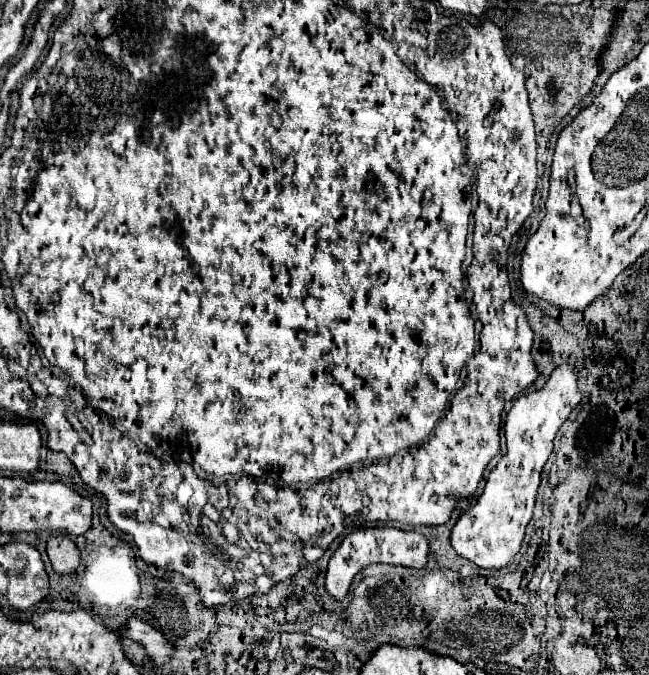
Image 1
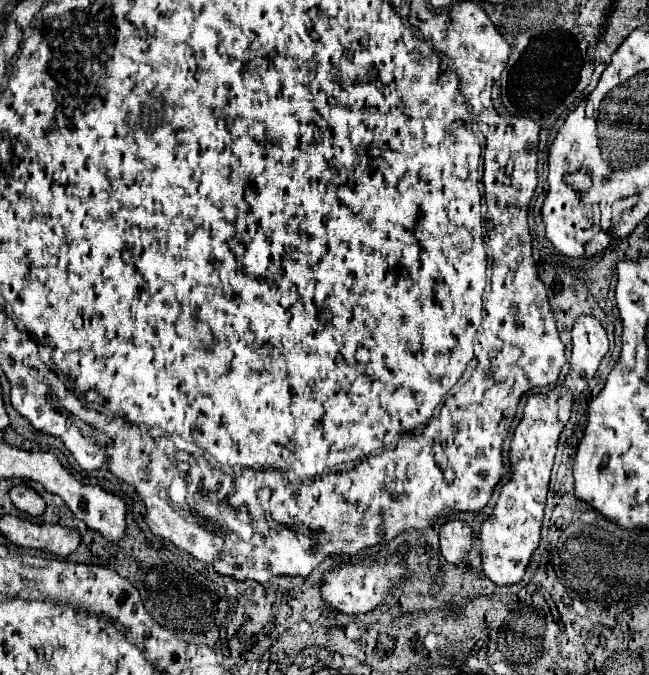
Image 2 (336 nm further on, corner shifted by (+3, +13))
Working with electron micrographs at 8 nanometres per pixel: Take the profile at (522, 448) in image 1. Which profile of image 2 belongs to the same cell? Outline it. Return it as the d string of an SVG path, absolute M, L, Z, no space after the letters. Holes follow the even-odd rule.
M579 316L577 322L573 324L573 350L571 350L571 368L569 368L569 374L565 376L563 384L553 388L551 392L547 394L535 394L535 396L529 396L527 398L527 406L525 406L525 416L523 420L519 422L517 430L515 430L515 436L513 436L513 442L511 442L511 452L509 452L509 458L511 458L511 466L513 466L513 476L511 480L503 486L501 490L501 496L499 496L499 502L493 510L493 516L489 516L483 526L481 526L481 552L483 552L483 570L487 574L487 578L491 582L495 582L497 586L509 586L509 584L517 584L521 582L527 566L529 566L529 560L533 556L533 552L537 550L539 542L541 542L541 524L543 524L543 510L545 510L545 502L547 502L547 490L549 490L549 476L551 476L551 470L553 467L553 458L555 458L555 450L557 450L557 442L559 442L559 434L563 432L567 420L569 420L569 414L571 414L571 408L573 408L573 402L579 398L579 394L589 386L589 380L595 376L603 356L607 354L607 348L609 348L609 342L607 342L607 332L605 328L601 326L601 322L593 316Z

